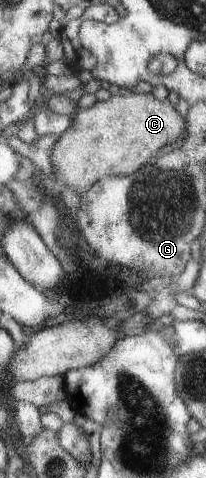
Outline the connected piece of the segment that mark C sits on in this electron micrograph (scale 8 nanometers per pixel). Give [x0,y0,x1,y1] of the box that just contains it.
[52,90,187,196]

